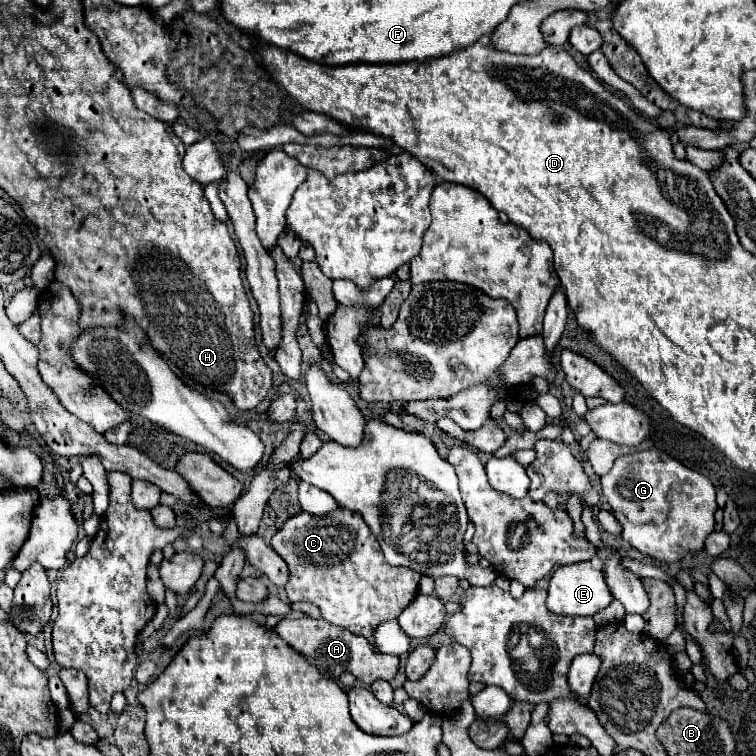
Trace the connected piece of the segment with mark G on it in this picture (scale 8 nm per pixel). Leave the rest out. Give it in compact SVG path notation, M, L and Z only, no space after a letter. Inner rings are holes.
M656 447L620 455L600 483L622 525L622 539L656 563L676 563L684 553L702 551L706 537L714 531L714 511L718 509L714 485Z

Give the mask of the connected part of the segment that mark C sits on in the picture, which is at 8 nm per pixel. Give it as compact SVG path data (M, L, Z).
M338 507L336 511L332 511L328 515L322 515L322 517L306 513L306 511L290 517L280 527L280 531L272 537L270 547L288 565L290 579L286 583L286 593L288 593L290 603L308 601L308 603L318 605L324 621L328 621L332 625L338 625L338 627L344 627L344 629L348 629L356 635L366 637L372 643L376 653L380 653L380 649L374 643L376 627L384 621L396 619L408 607L408 603L418 595L420 575L412 569L406 569L406 567L388 565L384 555L382 555L382 549L380 549L378 541L374 539L372 531L364 523L362 515L352 513L348 509L342 509L342 507Z

